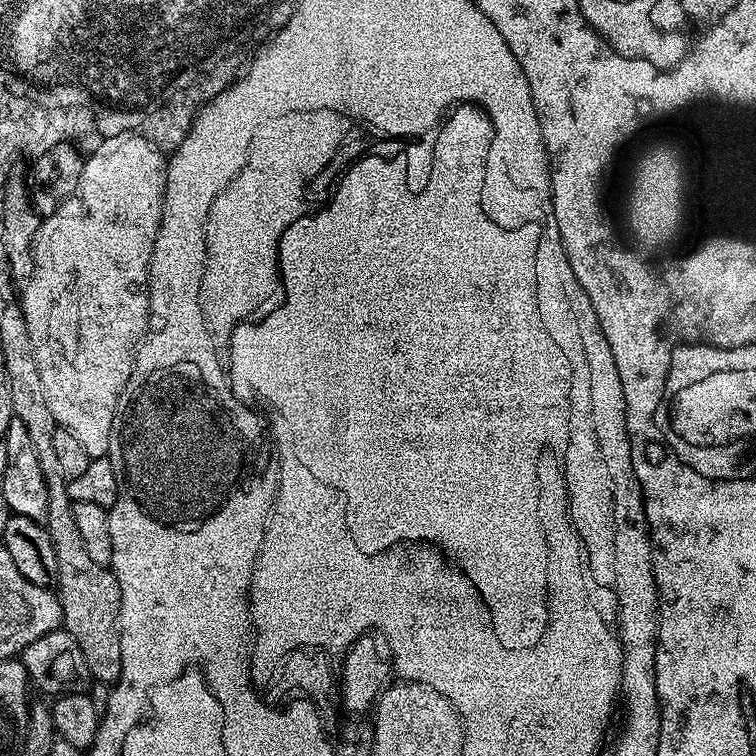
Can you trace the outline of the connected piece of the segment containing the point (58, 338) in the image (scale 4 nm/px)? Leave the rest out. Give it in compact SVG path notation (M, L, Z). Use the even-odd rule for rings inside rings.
M117 138L105 140L102 148L95 149L94 154L87 157L80 174L80 185L72 196L60 204L55 213L41 219L40 228L36 231L36 241L32 243L34 254L34 270L32 279L23 285L24 300L22 307L26 326L30 334L30 342L34 346L34 358L38 362L38 374L42 374L42 390L46 390L46 402L50 406L50 414L54 414L57 425L70 434L86 449L86 454L93 458L107 457L110 446L110 430L117 423L120 395L128 386L128 379L136 361L136 349L148 327L148 267L152 257L152 247L156 241L160 226L160 207L162 201L162 160L161 149L155 147L150 140L143 138Z

